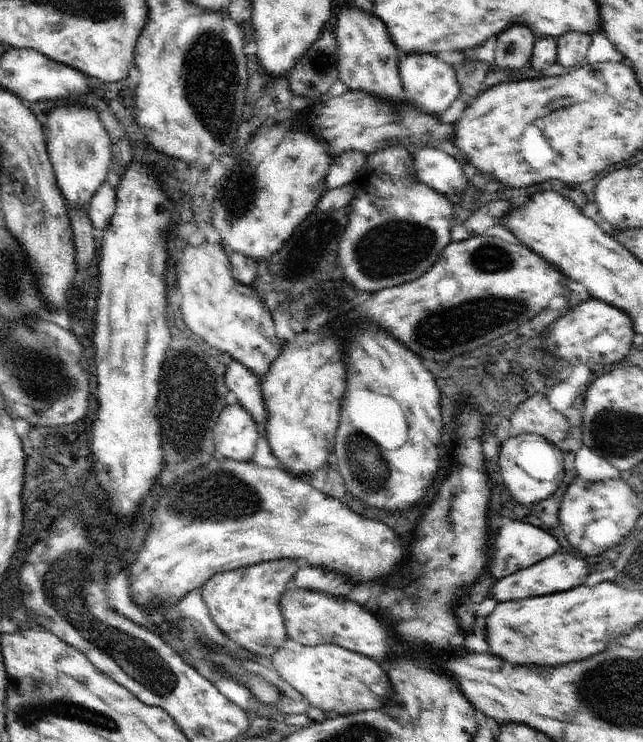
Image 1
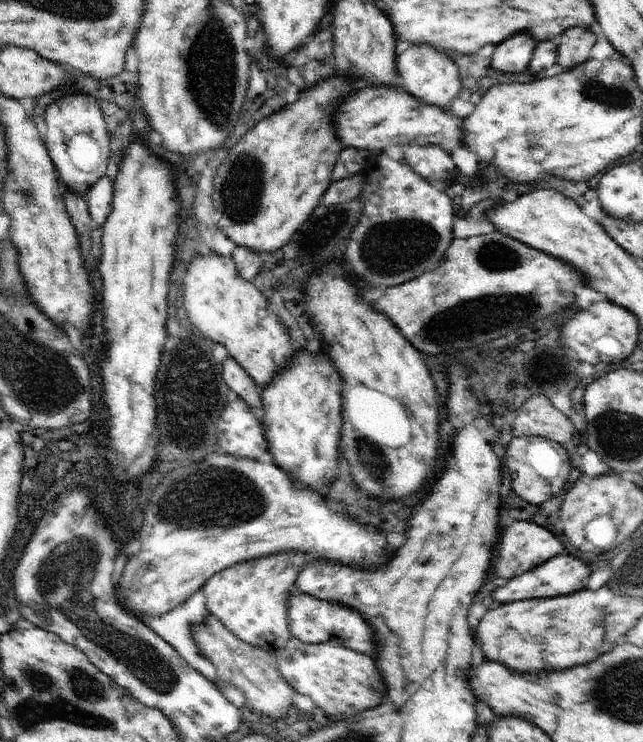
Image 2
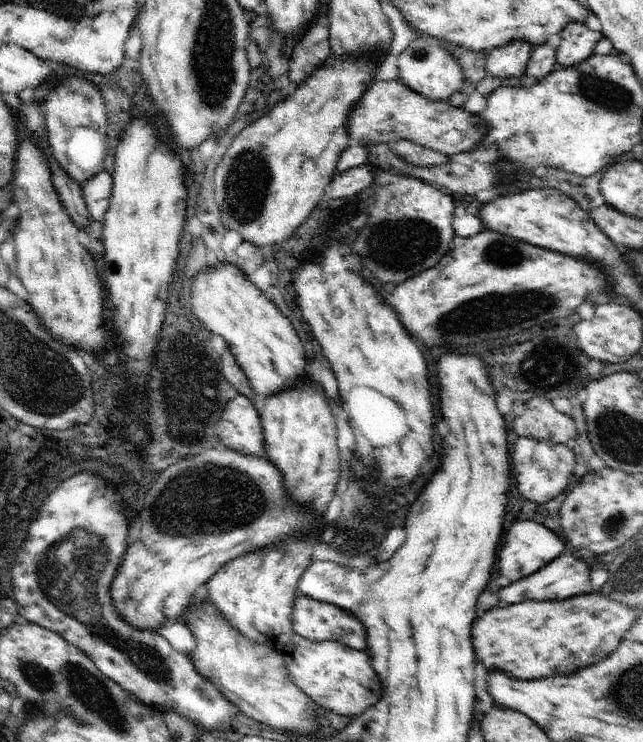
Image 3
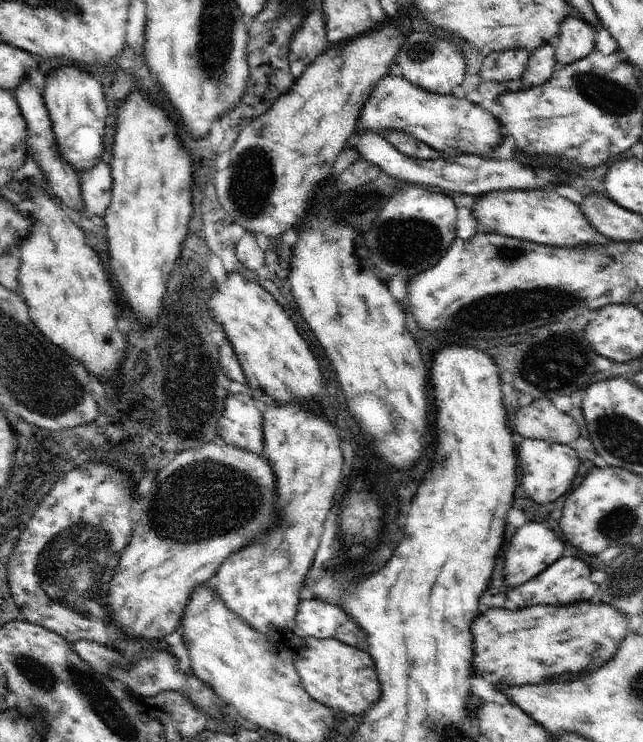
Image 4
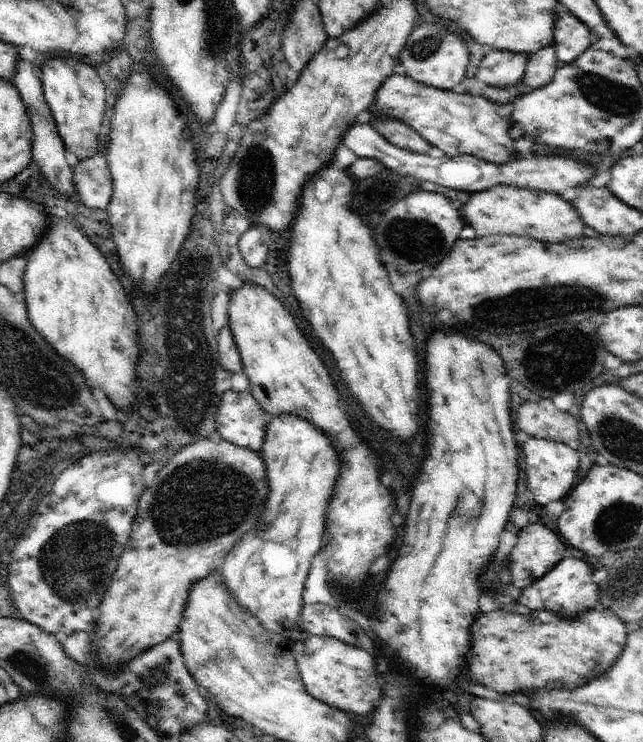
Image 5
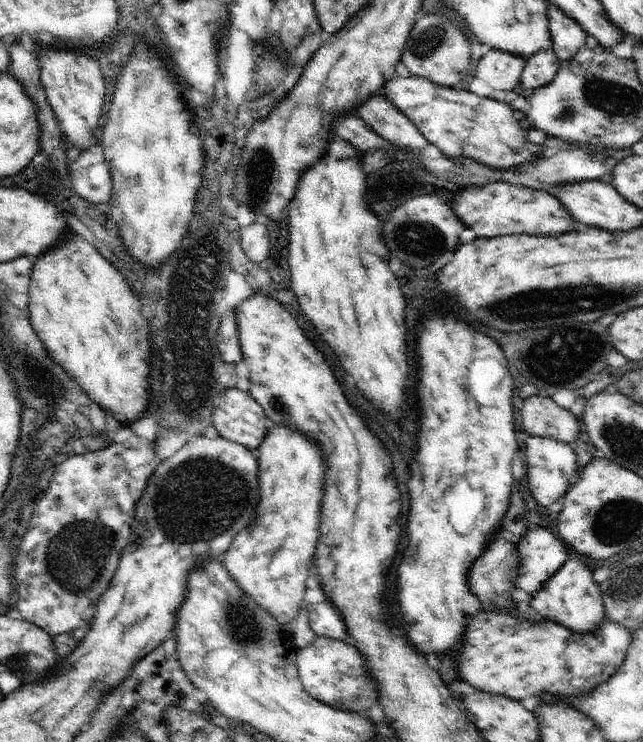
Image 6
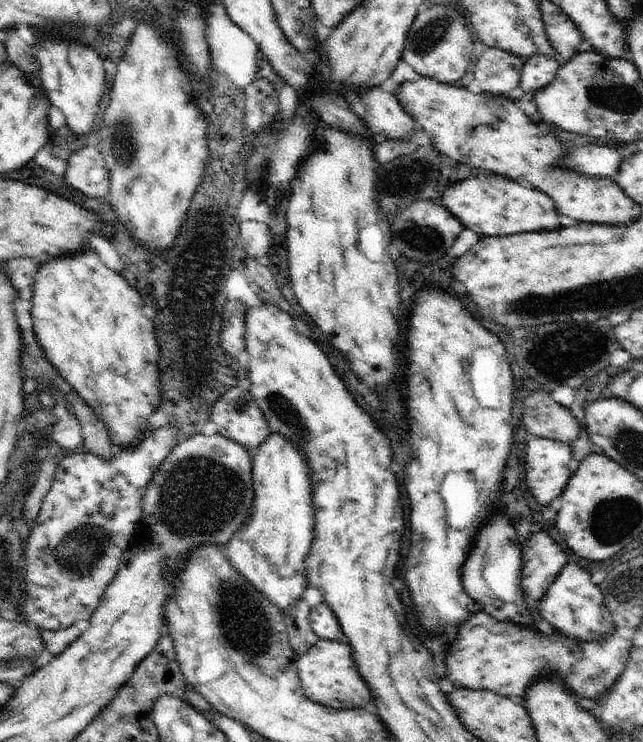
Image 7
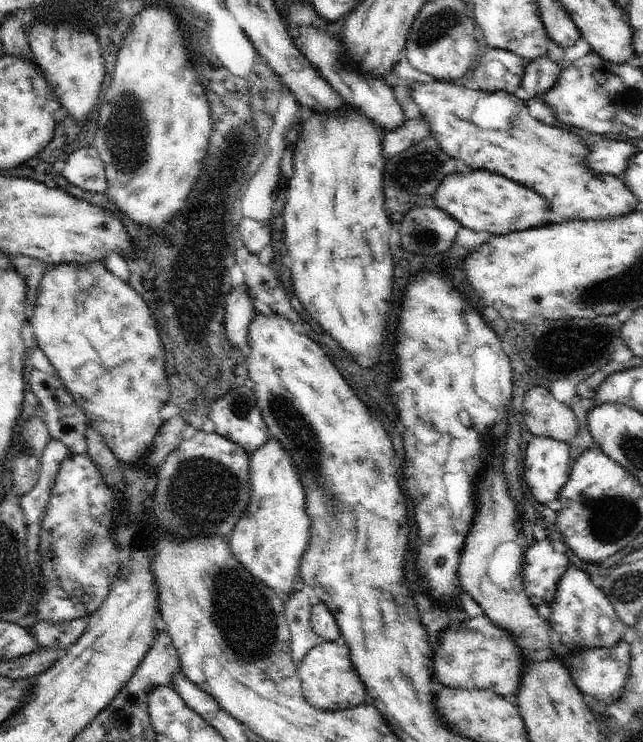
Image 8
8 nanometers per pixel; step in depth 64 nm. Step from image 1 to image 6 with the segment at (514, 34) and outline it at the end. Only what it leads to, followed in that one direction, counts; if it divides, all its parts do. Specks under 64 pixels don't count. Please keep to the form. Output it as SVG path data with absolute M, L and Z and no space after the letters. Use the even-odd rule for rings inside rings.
M490 49L478 62L475 77L494 90L512 90L521 78L527 59L500 49Z

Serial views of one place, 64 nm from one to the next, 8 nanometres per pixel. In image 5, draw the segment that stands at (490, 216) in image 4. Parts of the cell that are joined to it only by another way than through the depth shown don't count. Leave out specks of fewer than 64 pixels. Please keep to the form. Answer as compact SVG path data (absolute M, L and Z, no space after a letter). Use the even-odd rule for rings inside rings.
M500 184L468 195L466 203L457 205L458 212L466 223L476 229L478 237L516 235L534 238L540 242L562 242L574 238L600 236L597 230L582 222L570 201L562 200L555 192L547 193Z

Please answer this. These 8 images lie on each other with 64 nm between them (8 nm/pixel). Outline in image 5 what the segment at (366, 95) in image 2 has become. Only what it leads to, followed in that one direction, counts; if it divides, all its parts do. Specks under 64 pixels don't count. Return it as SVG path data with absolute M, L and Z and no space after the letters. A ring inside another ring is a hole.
M392 74L386 78L368 112L372 118L386 116L404 122L414 128L428 144L437 146L450 158L472 155L486 162L502 164L516 150L516 140L510 135L512 122L508 116L498 114L494 102L483 96L472 96L470 92L458 94L426 86L410 76Z

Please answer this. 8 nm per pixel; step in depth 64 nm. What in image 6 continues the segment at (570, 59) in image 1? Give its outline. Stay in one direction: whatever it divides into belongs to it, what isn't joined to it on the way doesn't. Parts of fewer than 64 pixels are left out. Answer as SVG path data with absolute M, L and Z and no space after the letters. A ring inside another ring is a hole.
M548 1L548 28L550 29L553 51L560 62L569 61L586 44L586 32L570 15Z

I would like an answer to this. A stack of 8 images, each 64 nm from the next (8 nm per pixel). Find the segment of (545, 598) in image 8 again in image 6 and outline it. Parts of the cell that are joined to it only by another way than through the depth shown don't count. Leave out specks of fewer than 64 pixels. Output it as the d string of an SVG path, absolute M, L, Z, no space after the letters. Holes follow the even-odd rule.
M546 528L528 530L518 542L518 588L534 594L560 570L570 554L568 546Z

